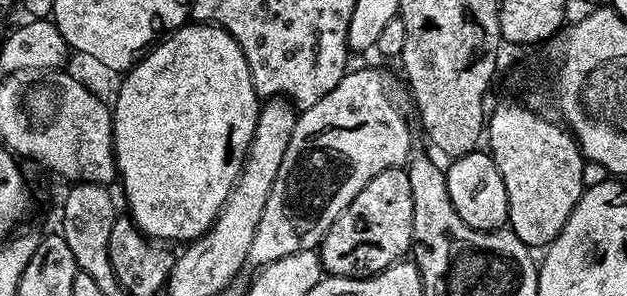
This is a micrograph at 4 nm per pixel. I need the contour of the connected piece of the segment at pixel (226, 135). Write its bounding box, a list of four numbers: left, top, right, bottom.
[111,22,261,242]

